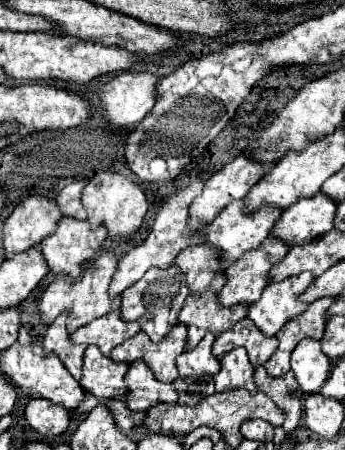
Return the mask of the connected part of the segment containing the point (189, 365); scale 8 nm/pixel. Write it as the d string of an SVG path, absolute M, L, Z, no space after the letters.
M204 335L204 339L198 343L198 347L184 351L178 357L178 371L180 375L214 375L218 373L220 361L212 355L212 343L214 335Z

